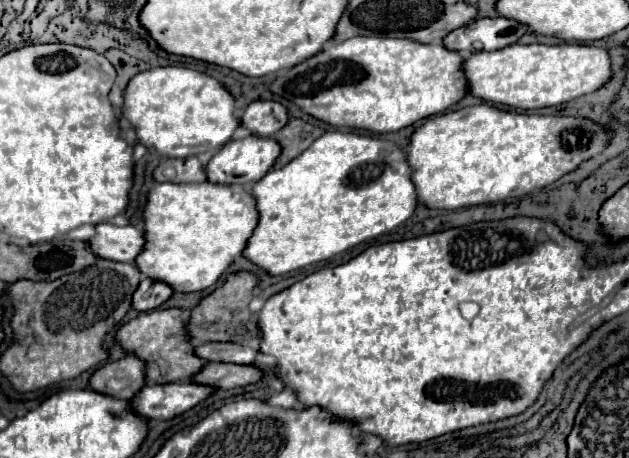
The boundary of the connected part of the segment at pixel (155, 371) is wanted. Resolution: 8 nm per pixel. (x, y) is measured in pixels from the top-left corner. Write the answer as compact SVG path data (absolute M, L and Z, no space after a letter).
M170 308L170 310L152 310L152 312L146 312L146 314L140 314L136 316L134 320L126 322L118 332L116 332L116 342L120 344L122 350L126 350L126 354L130 356L136 356L140 358L146 368L144 368L144 382L150 386L150 384L170 384L170 382L188 382L206 362L198 356L194 356L192 352L192 346L188 344L186 340L186 330L184 330L184 322L180 320L180 312L176 308Z

